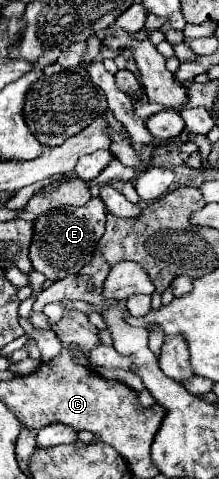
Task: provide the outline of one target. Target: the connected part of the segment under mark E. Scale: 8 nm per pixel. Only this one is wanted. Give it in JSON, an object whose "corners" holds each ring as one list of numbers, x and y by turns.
{"corners":[[90,198,84,206,60,206,48,210,34,220,34,238,30,244,30,260,36,272,42,272,48,280,56,282,68,274,78,274,90,260,104,236,106,206,102,198]]}

